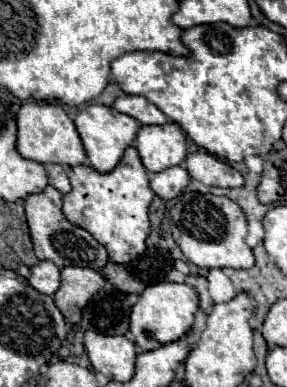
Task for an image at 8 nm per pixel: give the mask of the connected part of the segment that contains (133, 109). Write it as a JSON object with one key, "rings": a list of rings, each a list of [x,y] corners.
{"rings":[[[122,94],[114,100],[114,108],[118,112],[124,112],[124,114],[136,118],[140,124],[164,124],[164,122],[168,122],[168,118],[152,102],[148,102],[144,96]]]}

